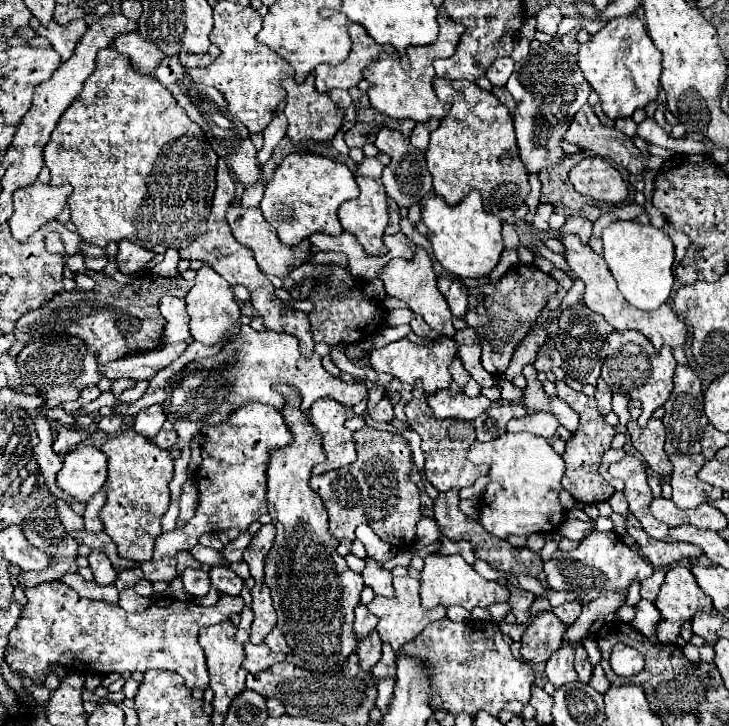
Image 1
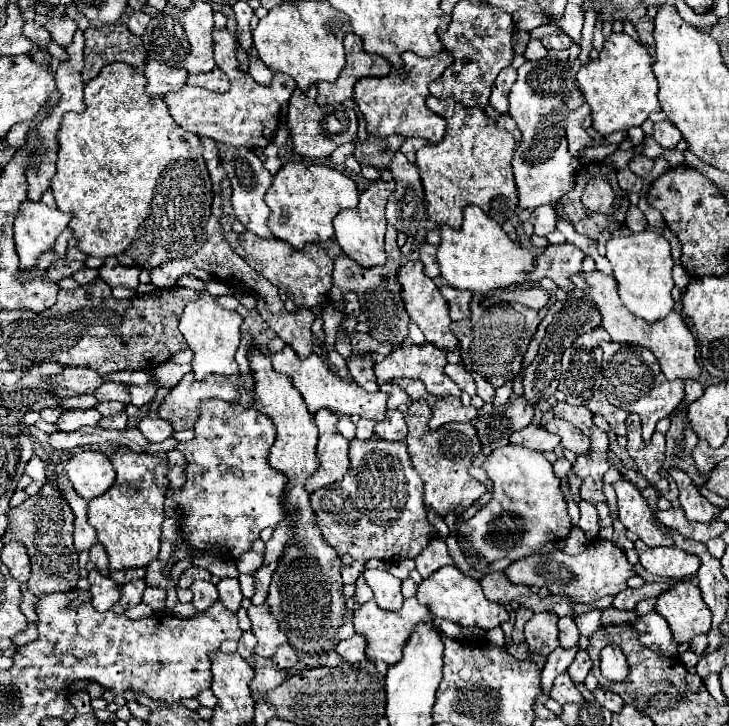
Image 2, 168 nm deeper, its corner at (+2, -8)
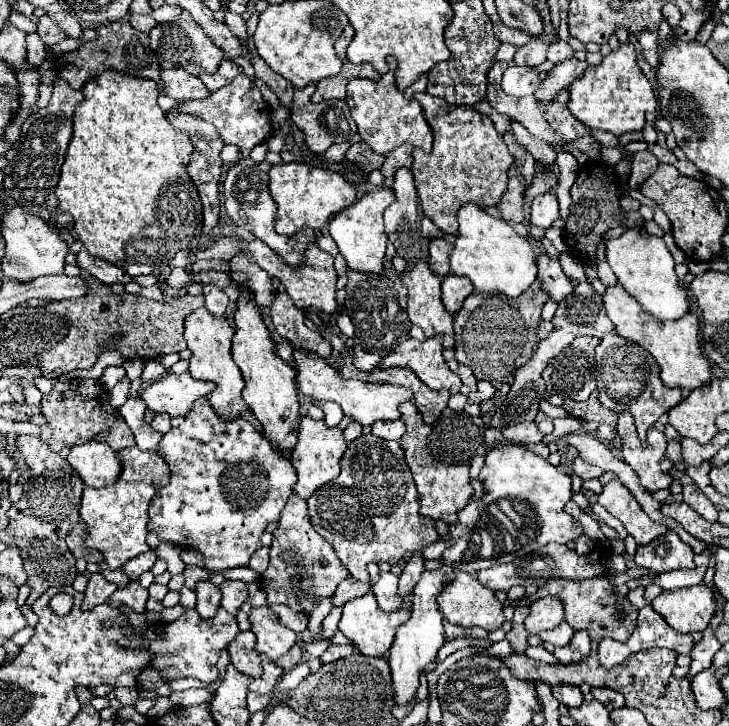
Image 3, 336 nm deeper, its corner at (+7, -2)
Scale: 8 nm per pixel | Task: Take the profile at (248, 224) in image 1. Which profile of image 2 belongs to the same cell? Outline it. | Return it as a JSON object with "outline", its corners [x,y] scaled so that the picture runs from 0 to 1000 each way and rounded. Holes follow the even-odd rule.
{"outline":[[[318,317],[310,320],[310,331],[316,333],[318,344],[326,353],[332,353],[351,375],[357,375],[365,386],[370,386],[376,394],[381,394],[392,405],[398,402],[409,424],[428,424],[436,416],[444,416],[444,408],[455,394],[458,361],[447,353],[447,344],[442,339],[425,336],[414,344],[406,344],[381,328],[359,328],[346,320],[324,322]]]}

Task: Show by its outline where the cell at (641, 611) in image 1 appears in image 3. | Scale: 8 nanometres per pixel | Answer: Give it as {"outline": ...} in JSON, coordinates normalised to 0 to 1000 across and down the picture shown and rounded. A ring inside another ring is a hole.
{"outline":[[[893,835],[877,840],[874,862],[879,862],[879,879],[885,879],[885,893],[918,893],[929,901],[945,901],[953,890],[953,882],[945,873],[926,871],[907,846],[901,846]]]}

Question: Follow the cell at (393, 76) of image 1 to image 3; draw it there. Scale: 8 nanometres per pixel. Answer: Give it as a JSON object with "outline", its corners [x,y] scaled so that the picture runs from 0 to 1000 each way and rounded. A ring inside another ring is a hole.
{"outline":[[[534,80],[534,99],[525,102],[517,113],[490,107],[476,116],[473,140],[479,146],[481,163],[490,171],[490,182],[492,182],[495,193],[517,212],[531,215],[534,209],[539,209],[545,201],[550,201],[556,196],[564,201],[580,204],[588,212],[591,201],[594,201],[594,182],[580,160],[580,149],[575,146],[575,140],[569,135],[564,135],[569,127],[583,124],[586,105],[578,105],[578,110],[572,110],[556,127],[545,127],[542,124],[545,121],[542,118],[542,91],[545,91],[542,80]]]}

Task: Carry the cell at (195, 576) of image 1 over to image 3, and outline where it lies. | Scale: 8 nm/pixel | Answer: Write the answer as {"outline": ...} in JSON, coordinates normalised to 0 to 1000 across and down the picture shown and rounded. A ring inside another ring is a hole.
{"outline":[[[287,799],[284,802],[270,802],[270,835],[267,840],[273,843],[276,851],[292,851],[300,832],[303,832],[303,813],[300,807],[289,804]]]}

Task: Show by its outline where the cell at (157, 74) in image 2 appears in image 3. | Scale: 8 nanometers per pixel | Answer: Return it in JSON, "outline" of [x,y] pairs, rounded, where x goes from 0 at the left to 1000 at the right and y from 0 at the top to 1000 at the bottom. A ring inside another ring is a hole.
{"outline":[[[243,94],[221,99],[221,121],[226,121],[229,129],[246,140],[276,138],[276,135],[287,135],[289,129],[270,105]]]}

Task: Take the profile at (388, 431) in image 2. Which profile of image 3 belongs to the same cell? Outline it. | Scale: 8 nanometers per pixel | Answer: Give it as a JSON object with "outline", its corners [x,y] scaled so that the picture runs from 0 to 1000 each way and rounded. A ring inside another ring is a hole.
{"outline":[[[520,579],[520,581],[514,581],[512,587],[512,598],[514,601],[520,601],[520,603],[525,603],[525,606],[550,606],[550,601],[556,598],[556,584],[553,584],[553,579]]]}

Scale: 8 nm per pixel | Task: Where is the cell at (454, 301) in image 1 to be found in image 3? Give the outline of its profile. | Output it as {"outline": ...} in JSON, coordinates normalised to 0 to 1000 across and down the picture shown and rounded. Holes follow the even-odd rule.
{"outline":[[[624,377],[610,380],[605,394],[608,394],[608,419],[619,433],[624,433],[635,421],[638,410],[649,402],[649,391],[643,388],[643,383]]]}

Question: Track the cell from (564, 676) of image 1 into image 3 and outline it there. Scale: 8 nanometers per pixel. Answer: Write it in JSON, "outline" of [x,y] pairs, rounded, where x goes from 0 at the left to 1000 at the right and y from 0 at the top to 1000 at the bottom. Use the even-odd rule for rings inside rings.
{"outline":[[[761,942],[759,945],[759,959],[778,972],[797,972],[800,970],[800,956],[794,950],[794,945],[783,945],[783,942]]]}

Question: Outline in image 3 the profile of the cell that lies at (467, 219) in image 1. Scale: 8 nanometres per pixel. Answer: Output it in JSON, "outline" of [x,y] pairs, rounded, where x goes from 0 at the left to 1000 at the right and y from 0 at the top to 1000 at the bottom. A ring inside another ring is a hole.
{"outline":[[[638,281],[627,292],[630,322],[619,347],[619,372],[624,380],[641,380],[657,402],[687,402],[698,410],[717,405],[737,383],[734,347],[723,328],[712,325],[701,309],[671,298],[654,281]]]}

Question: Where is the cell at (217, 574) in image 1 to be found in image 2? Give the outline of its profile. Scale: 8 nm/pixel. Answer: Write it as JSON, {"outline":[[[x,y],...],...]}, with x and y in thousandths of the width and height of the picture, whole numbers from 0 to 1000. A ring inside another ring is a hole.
{"outline":[[[305,796],[299,802],[299,818],[302,818],[302,829],[310,837],[316,837],[318,843],[324,843],[329,837],[332,815],[329,815],[329,804],[324,796]]]}

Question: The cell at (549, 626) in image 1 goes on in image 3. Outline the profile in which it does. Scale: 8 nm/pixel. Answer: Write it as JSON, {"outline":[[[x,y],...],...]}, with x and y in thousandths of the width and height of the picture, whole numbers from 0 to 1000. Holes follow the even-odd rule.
{"outline":[[[750,821],[728,832],[728,846],[720,854],[720,865],[726,868],[726,873],[739,873],[742,868],[759,868],[772,854],[775,840],[770,826],[764,821]]]}

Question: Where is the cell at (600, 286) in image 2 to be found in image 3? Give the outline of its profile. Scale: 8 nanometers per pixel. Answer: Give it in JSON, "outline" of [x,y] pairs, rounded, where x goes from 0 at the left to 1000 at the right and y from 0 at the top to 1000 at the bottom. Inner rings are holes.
{"outline":[[[849,391],[844,397],[833,397],[827,416],[833,424],[833,435],[844,446],[846,460],[882,477],[901,496],[907,507],[907,523],[915,534],[953,537],[975,526],[975,501],[964,490],[962,474],[959,474],[959,435],[956,433],[940,433],[931,441],[904,441],[888,433],[868,408],[852,399]]]}

